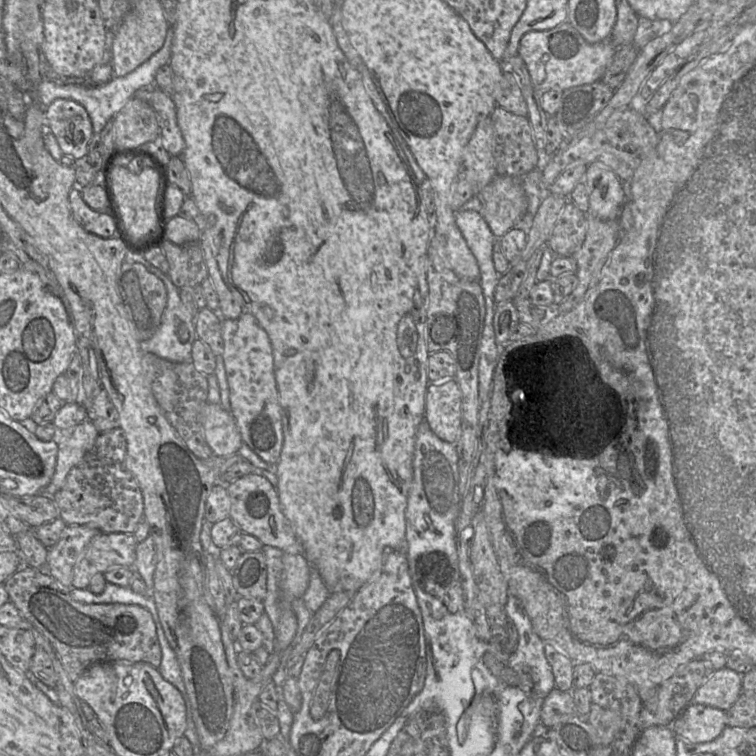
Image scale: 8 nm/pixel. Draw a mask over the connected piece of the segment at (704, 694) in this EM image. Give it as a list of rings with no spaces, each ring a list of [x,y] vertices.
[[[723,668],[713,672],[697,690],[692,703],[728,711],[742,693],[742,674]]]

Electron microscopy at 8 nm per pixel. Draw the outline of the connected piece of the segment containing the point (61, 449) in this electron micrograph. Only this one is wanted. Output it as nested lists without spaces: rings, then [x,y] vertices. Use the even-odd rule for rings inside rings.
[[[90,419],[75,426],[70,431],[57,428],[53,440],[58,443],[55,472],[51,482],[40,494],[53,496],[63,486],[70,470],[76,466],[93,447],[100,432]]]

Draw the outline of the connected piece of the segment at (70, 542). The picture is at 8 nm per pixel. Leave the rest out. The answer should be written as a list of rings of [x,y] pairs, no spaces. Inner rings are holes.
[[[67,525],[47,554],[46,570],[65,587],[71,587],[74,566],[90,540],[101,533],[96,528]]]

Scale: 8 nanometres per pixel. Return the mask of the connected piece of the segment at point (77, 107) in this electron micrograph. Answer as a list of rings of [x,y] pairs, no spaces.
[[[57,99],[45,107],[45,126],[56,137],[64,155],[86,158],[94,134],[86,109],[76,101]]]

